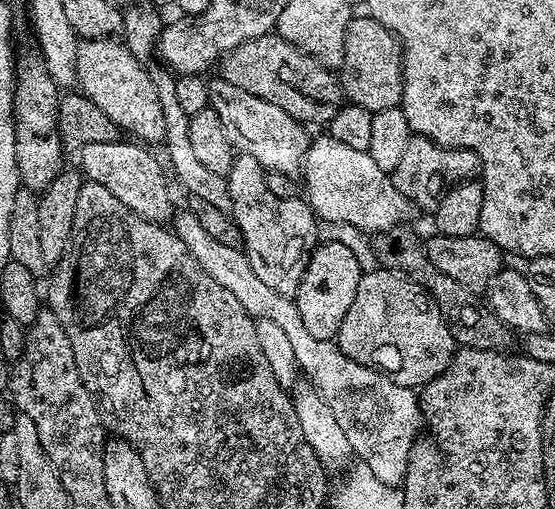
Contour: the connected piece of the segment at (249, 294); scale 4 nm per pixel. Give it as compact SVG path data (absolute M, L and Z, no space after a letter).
M175 212L172 231L194 256L196 263L200 263L200 267L211 279L220 283L224 291L232 294L246 313L255 319L272 319L272 323L284 327L288 339L292 339L292 351L296 351L299 370L305 376L306 373L310 376L309 384L328 403L333 415L336 415L341 430L351 444L353 456L365 463L385 485L401 486L406 479L408 455L424 425L422 410L418 407L418 393L414 389L392 383L392 379L388 379L385 373L348 359L334 341L314 338L304 327L304 319L300 319L297 304L291 298L272 291L272 287L265 283L260 283L245 252L212 239L212 235L204 231L200 219L196 219L194 213Z

